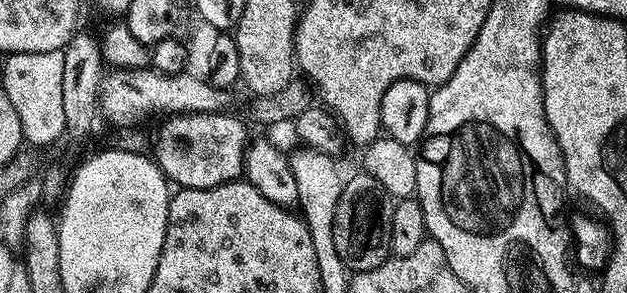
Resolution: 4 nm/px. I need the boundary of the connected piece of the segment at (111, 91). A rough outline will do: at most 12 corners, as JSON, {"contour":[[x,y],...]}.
{"contour":[[113,70],[100,103],[109,124],[155,112],[225,112],[227,88],[186,70]]}

